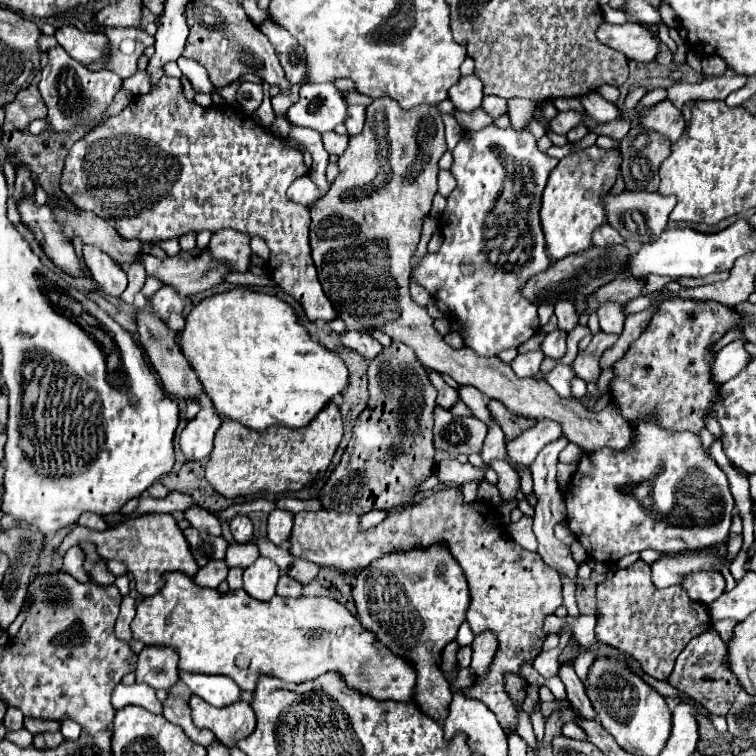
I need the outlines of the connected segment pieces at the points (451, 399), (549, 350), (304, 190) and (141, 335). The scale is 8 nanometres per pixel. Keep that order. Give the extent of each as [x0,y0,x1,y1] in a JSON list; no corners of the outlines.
[[430,374,460,410],[542,330,566,360],[288,174,320,206],[136,304,202,402]]

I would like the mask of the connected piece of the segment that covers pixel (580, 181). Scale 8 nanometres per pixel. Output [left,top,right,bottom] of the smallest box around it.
[540,144,620,260]

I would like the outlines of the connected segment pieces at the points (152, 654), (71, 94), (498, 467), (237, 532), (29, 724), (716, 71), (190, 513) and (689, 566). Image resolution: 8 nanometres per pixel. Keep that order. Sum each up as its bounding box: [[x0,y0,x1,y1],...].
[[136,646,178,688],[38,46,122,134],[492,460,520,502],[230,514,254,542],[24,718,60,736],[702,56,726,76],[182,506,220,536],[652,556,704,588]]

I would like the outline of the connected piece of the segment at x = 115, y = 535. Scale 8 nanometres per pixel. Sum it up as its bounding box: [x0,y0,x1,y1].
[58,514,200,596]

